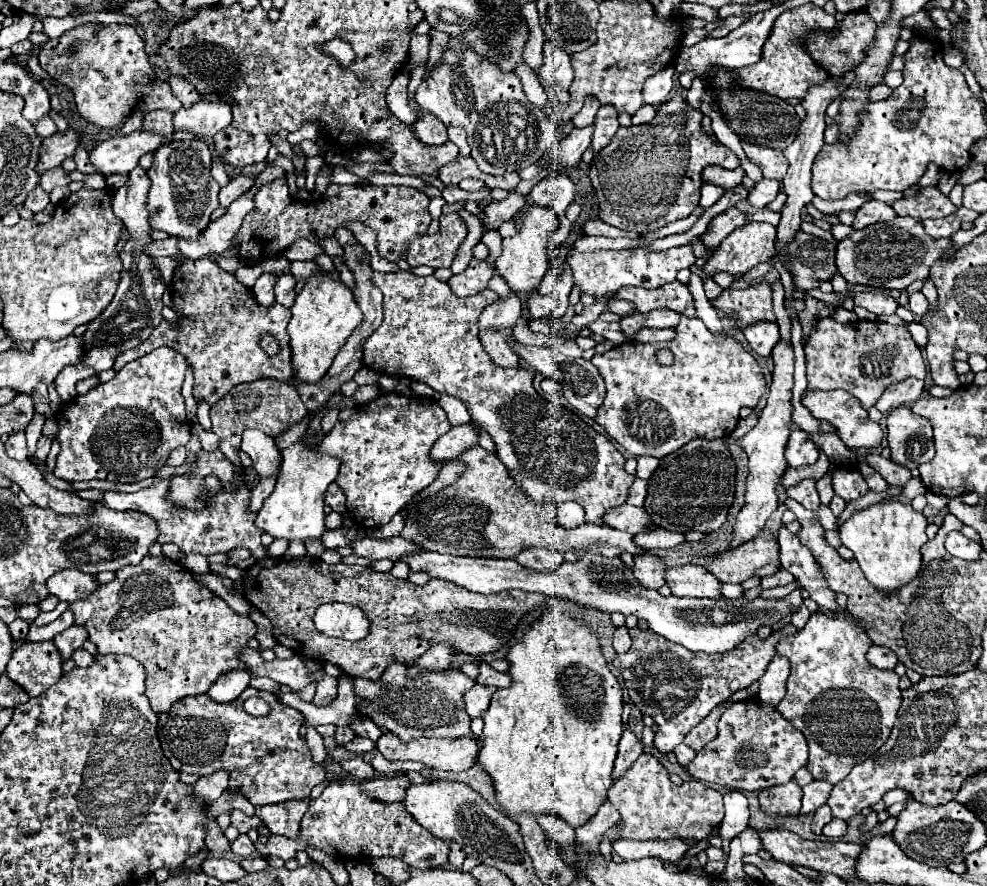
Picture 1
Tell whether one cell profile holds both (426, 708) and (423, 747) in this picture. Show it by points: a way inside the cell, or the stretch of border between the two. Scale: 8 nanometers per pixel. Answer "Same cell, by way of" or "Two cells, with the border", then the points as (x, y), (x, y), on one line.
Two cells, with the border (389, 731), (393, 735), (395, 735), (395, 737), (398, 737), (402, 742), (405, 743), (423, 737), (474, 737)

